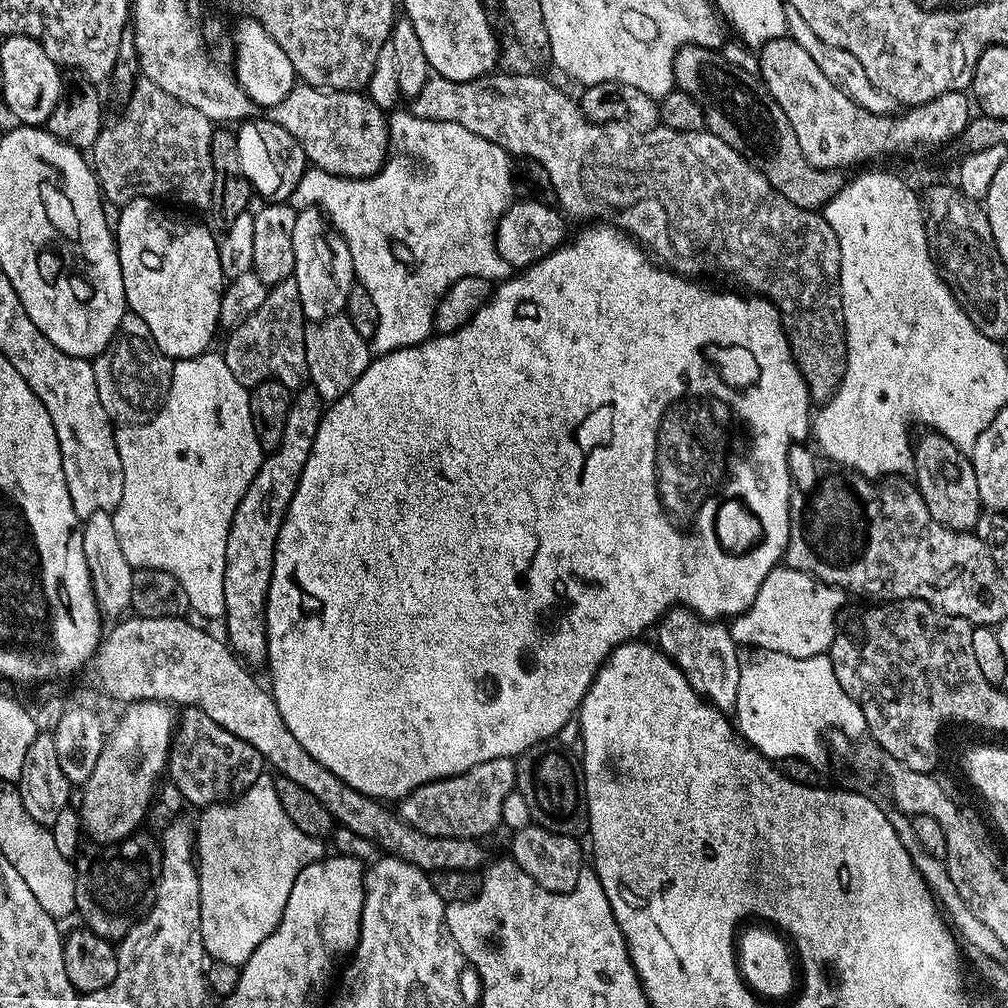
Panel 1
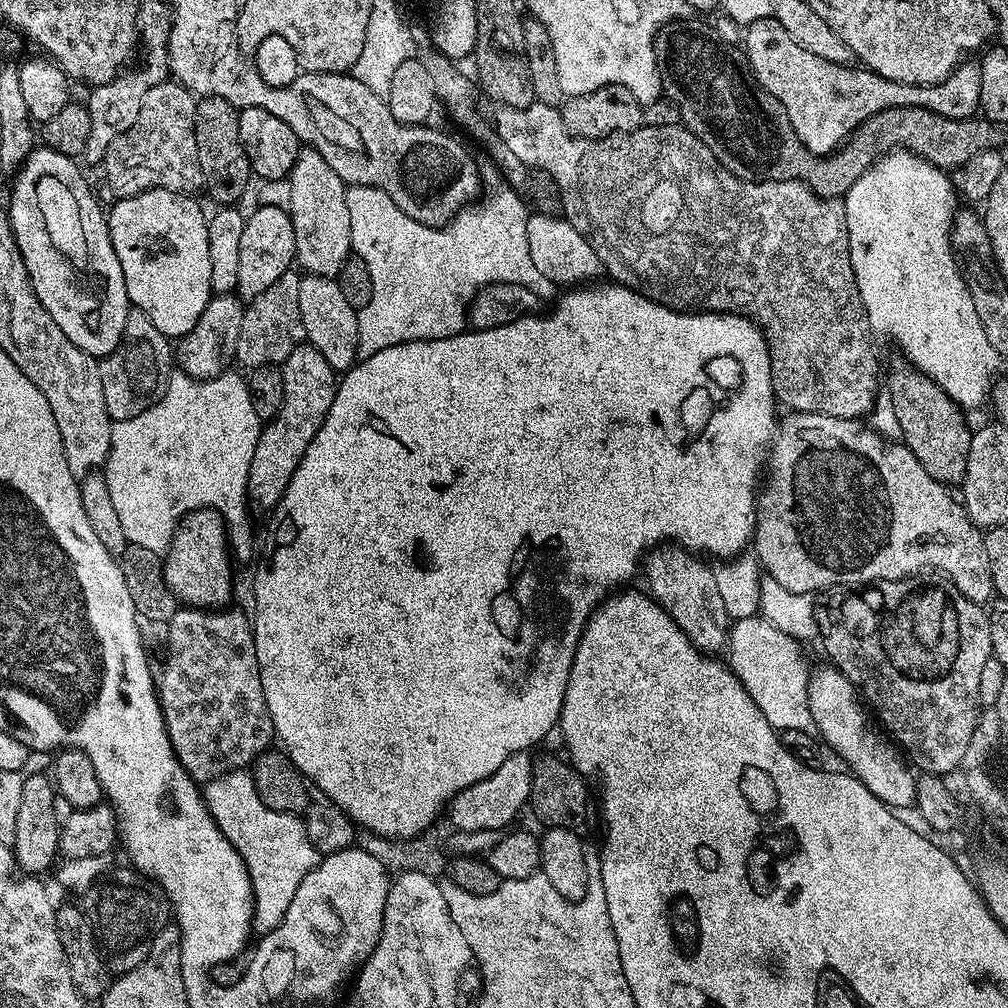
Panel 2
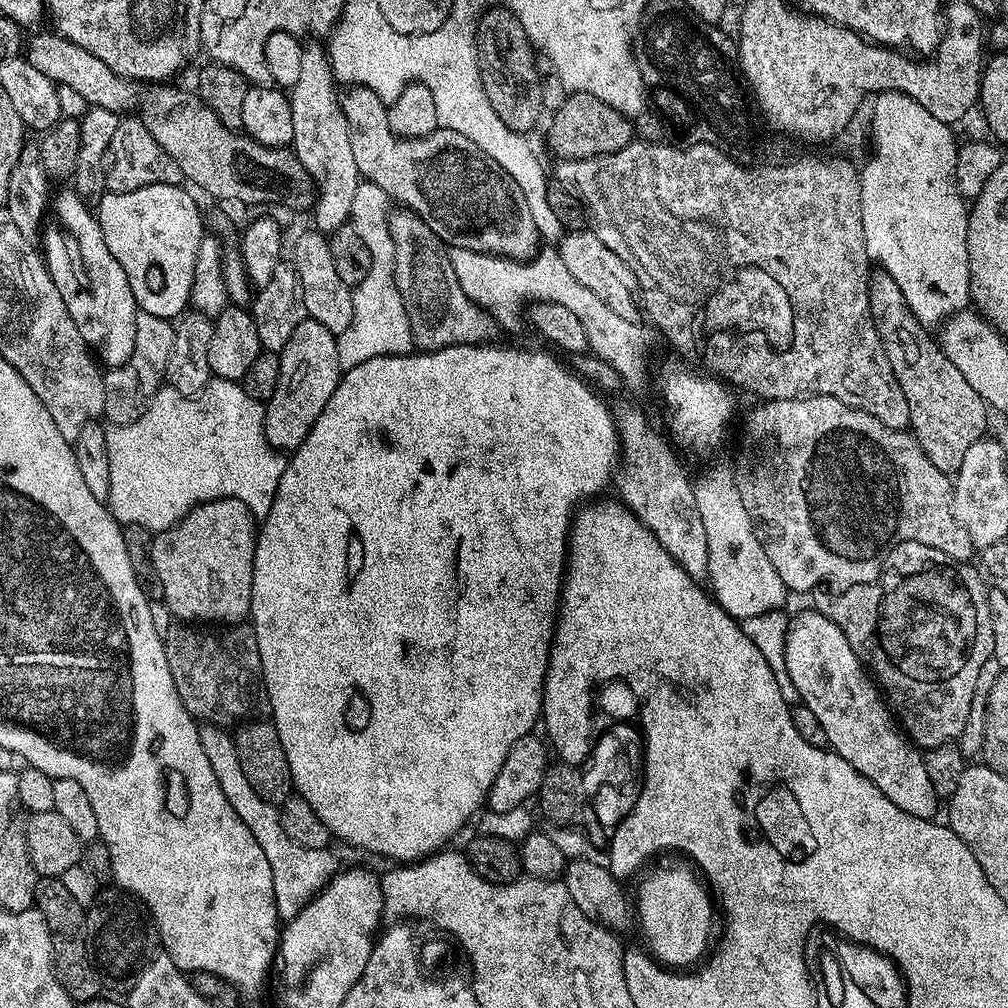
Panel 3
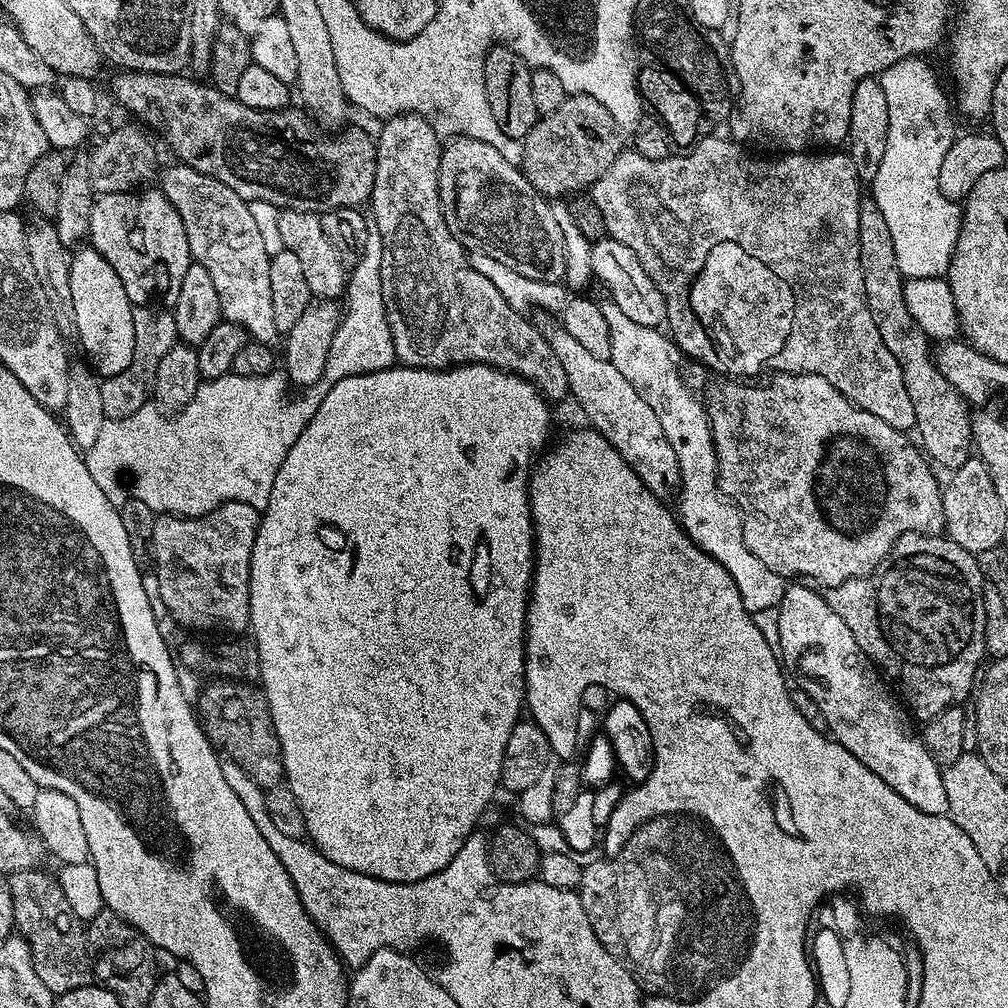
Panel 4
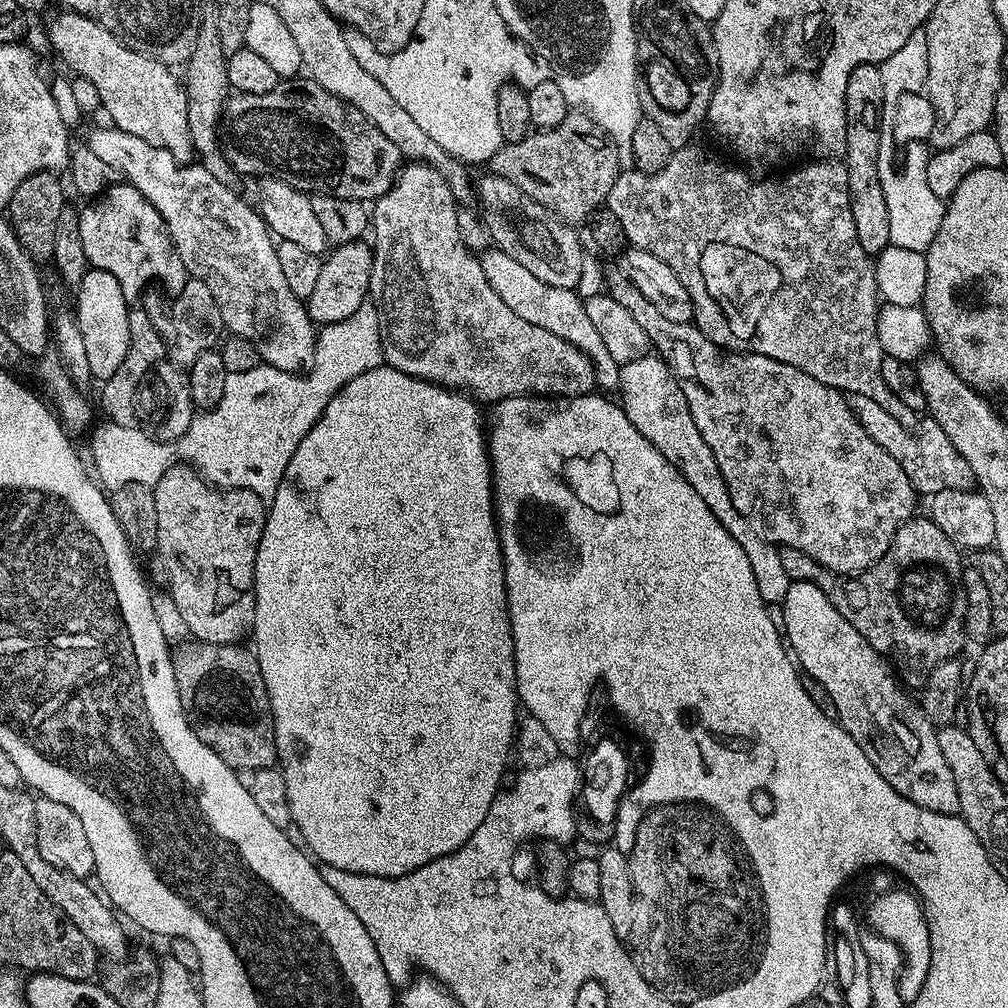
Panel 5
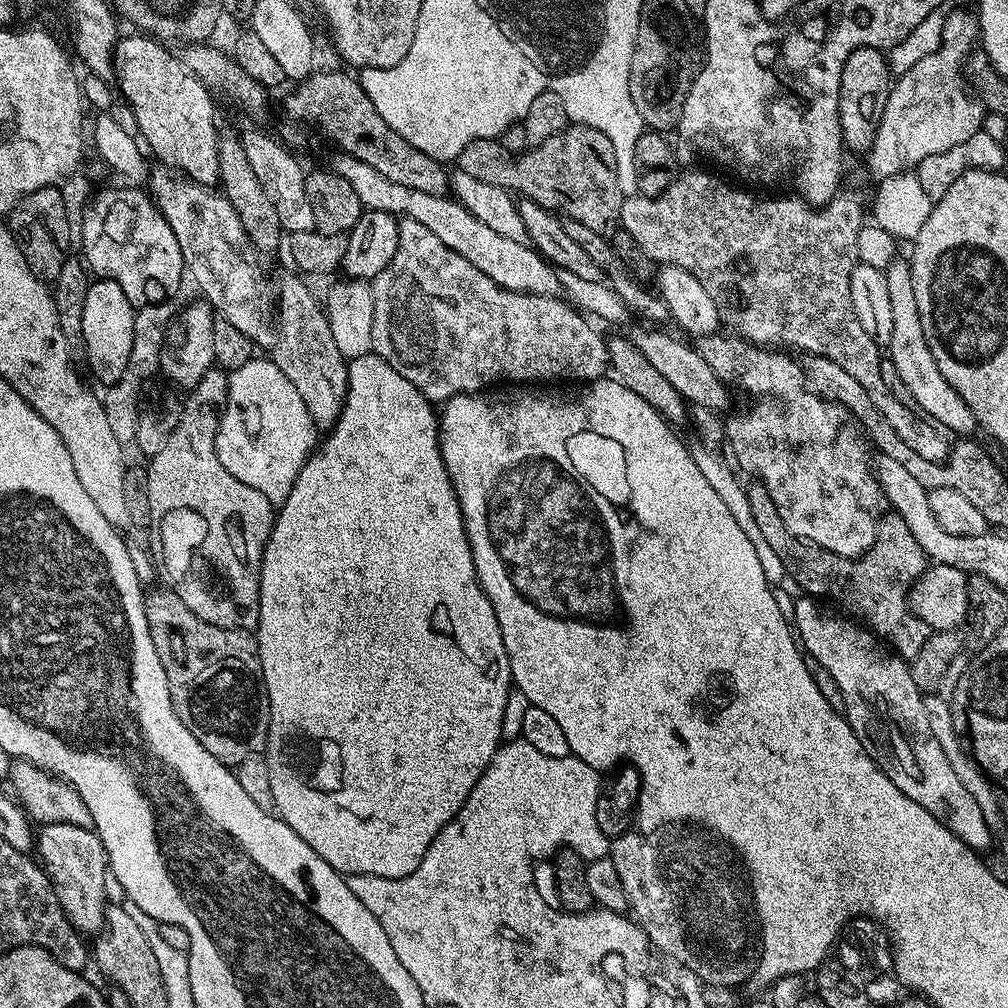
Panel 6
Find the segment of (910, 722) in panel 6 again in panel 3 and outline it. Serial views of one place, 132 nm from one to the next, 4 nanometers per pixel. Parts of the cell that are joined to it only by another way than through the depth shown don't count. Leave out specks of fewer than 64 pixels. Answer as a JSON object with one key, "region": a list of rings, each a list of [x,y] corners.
{"region":[[[815,610],[800,612],[796,617],[793,615],[788,632],[784,635],[782,668],[783,671],[788,671],[789,682],[800,695],[799,703],[810,709],[819,726],[825,731],[826,744],[831,751],[846,758],[846,762],[850,762],[850,766],[854,766],[858,774],[874,782],[874,786],[878,786],[878,790],[882,790],[882,794],[886,794],[886,798],[890,798],[890,802],[894,802],[898,810],[906,810],[906,814],[914,814],[923,820],[931,820],[937,815],[935,812],[938,797],[926,775],[921,749],[911,743],[898,727],[881,689],[854,654],[850,642],[846,642],[846,634],[842,634],[842,630],[833,620]]]}

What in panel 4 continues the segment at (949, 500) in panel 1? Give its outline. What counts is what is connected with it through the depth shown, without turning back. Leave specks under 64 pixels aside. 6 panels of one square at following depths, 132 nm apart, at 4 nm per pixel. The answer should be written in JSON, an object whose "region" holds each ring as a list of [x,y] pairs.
{"region":[[[870,198],[860,201],[858,242],[866,306],[870,310],[870,318],[874,318],[874,326],[878,326],[878,334],[882,334],[882,342],[886,342],[886,350],[894,354],[902,370],[902,382],[906,386],[906,394],[910,394],[910,406],[914,406],[914,428],[920,431],[919,443],[933,465],[940,464],[947,470],[960,468],[974,452],[970,408],[955,386],[946,382],[946,378],[942,378],[936,369],[930,348],[928,352],[930,340],[907,310],[904,297],[906,280],[898,270],[898,258],[894,258],[890,229],[886,226],[886,218],[882,218],[882,210],[878,210]]]}

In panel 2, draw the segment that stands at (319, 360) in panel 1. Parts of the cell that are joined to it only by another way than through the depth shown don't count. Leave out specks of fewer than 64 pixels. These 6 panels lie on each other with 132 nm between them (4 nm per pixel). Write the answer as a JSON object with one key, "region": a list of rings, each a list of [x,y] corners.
{"region":[[[330,276],[300,277],[298,290],[298,310],[302,314],[302,326],[307,343],[330,362],[333,372],[343,374],[358,359],[358,312],[346,302],[340,289],[339,279]]]}

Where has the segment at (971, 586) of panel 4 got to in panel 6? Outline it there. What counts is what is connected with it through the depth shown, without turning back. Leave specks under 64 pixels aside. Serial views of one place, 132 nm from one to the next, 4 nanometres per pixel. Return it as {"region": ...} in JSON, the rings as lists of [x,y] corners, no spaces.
{"region":[[[759,482],[752,483],[747,485],[747,489],[754,522],[758,522],[766,542],[777,552],[785,577],[804,588],[800,590],[813,598],[829,596],[834,603],[845,608],[843,611],[849,617],[862,622],[863,627],[879,637],[895,655],[908,662],[913,660],[922,646],[926,646],[930,630],[922,618],[908,609],[908,592],[912,583],[929,567],[930,561],[922,546],[918,546],[914,534],[910,534],[906,522],[902,522],[896,512],[885,511],[884,517],[880,519],[876,541],[870,550],[866,550],[859,558],[839,556],[797,538],[786,522],[782,522],[766,486]]]}

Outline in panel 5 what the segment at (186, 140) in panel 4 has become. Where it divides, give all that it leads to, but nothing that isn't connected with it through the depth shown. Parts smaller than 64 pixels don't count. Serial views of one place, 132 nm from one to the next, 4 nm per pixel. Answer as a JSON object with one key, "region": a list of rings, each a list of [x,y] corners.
{"region":[[[305,82],[301,88],[287,88],[287,86],[281,86],[266,94],[229,95],[228,103],[224,110],[224,119],[222,121],[222,143],[224,153],[230,162],[230,166],[241,177],[252,176],[257,172],[257,177],[284,180],[290,186],[294,186],[303,192],[309,194],[323,193],[323,195],[333,196],[334,198],[375,202],[392,189],[393,184],[396,183],[396,177],[399,176],[402,171],[402,157],[398,146],[394,146],[394,142],[390,142],[390,138],[386,138],[386,134],[382,134],[382,130],[378,130],[378,126],[374,126],[374,122],[370,122],[370,118],[366,118],[366,114],[362,114],[362,110],[350,106],[342,98],[330,94],[322,86],[311,82]]]}

